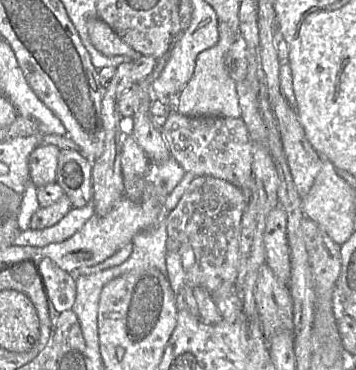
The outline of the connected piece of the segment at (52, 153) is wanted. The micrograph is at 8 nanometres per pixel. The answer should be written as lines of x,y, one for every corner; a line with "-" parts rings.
55,145
37,147
29,156
29,174
37,188
54,183
60,149

